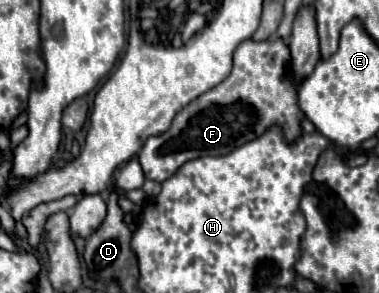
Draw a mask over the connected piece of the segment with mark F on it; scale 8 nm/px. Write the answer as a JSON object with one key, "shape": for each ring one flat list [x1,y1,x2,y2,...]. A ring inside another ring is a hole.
{"shape":[[248,39,234,51,232,73,218,87,188,103,164,135,150,137,138,153,138,161,146,179,162,183,182,163,204,155,226,155,242,143,256,139,274,123,284,129,286,141,294,141,302,133,300,119,302,111,296,105,288,47,280,39,260,43]]}

